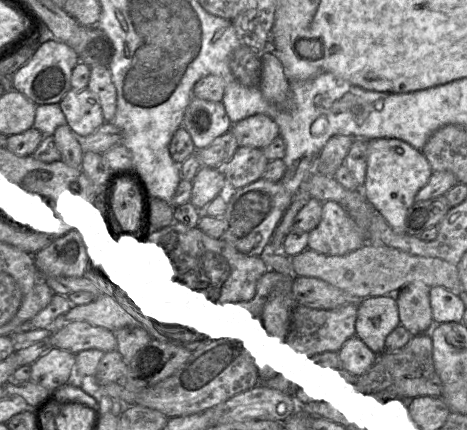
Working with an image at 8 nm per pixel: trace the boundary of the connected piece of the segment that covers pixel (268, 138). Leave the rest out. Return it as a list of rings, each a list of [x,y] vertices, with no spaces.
[[[264,114],[249,116],[231,126],[239,147],[262,149],[280,136],[278,125]]]

